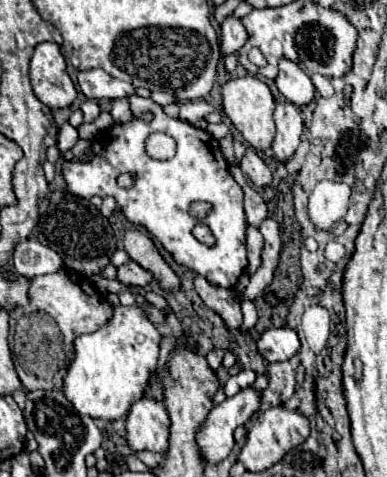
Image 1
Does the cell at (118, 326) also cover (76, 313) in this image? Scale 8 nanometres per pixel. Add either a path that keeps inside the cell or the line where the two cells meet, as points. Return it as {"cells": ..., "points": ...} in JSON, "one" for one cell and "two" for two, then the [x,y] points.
{"cells":"two","points":[[69,368],[75,356],[75,339],[79,338],[79,335],[94,333],[101,329],[101,327],[106,327],[113,316],[114,308]]}

